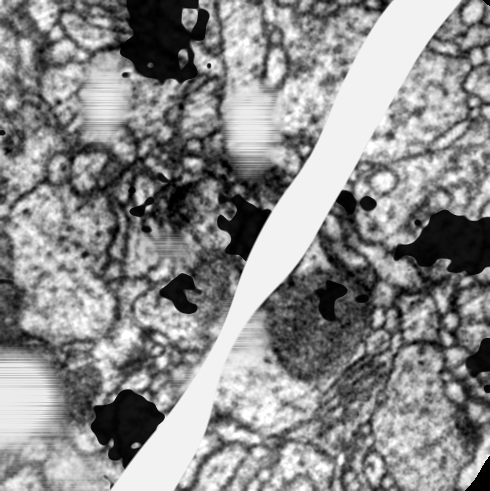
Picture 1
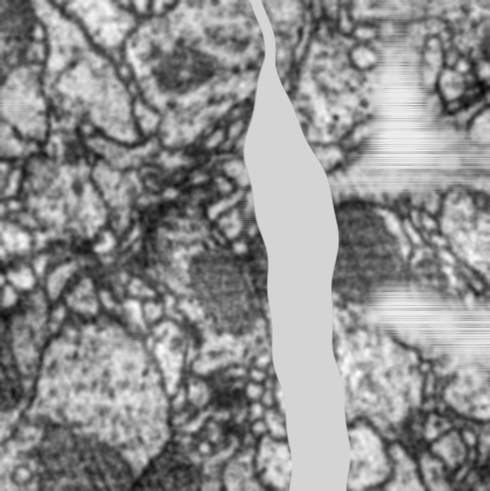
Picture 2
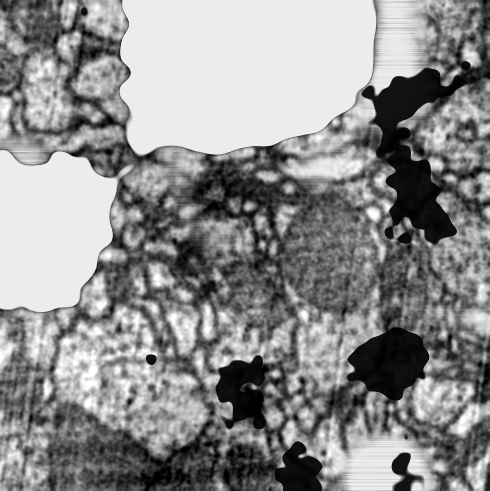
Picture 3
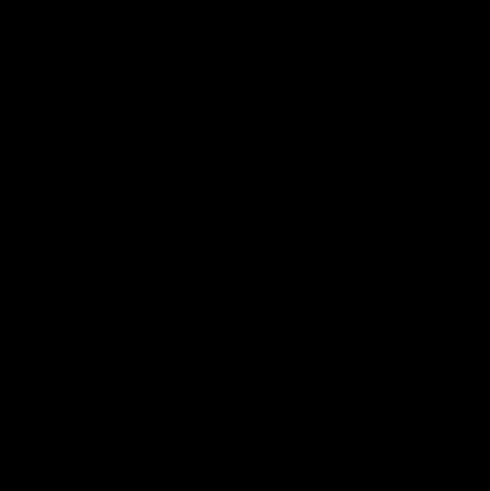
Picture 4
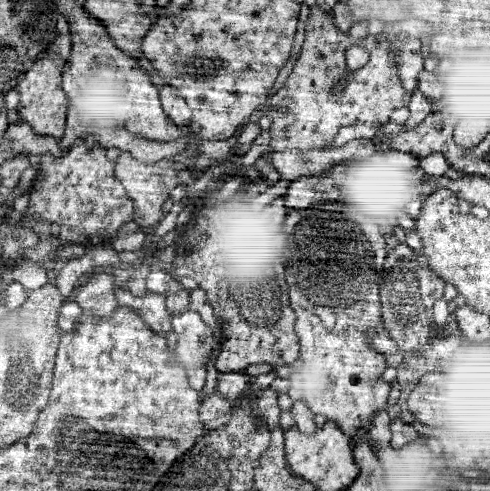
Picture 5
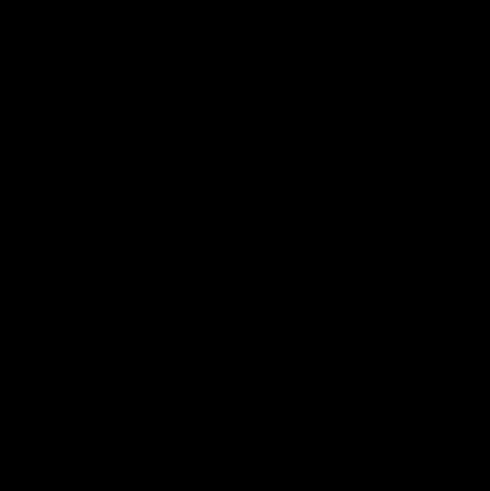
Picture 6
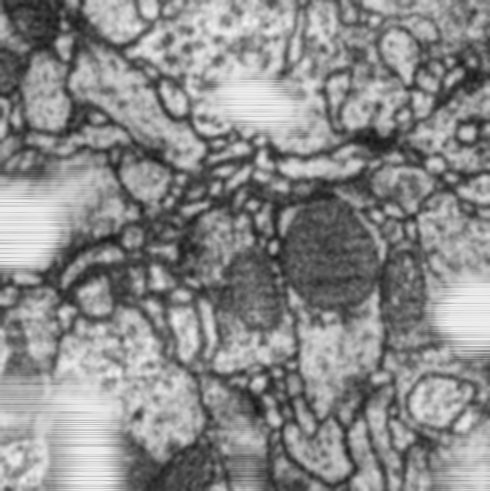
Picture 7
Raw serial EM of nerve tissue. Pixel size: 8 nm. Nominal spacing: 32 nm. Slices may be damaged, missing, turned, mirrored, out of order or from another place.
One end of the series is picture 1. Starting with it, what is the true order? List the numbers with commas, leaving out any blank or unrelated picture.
1, 3, 7, 5, 2

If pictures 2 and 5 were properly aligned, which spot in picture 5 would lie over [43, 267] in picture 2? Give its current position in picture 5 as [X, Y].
[53, 265]

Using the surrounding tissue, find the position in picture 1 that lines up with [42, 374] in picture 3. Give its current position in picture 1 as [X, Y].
[5, 198]

